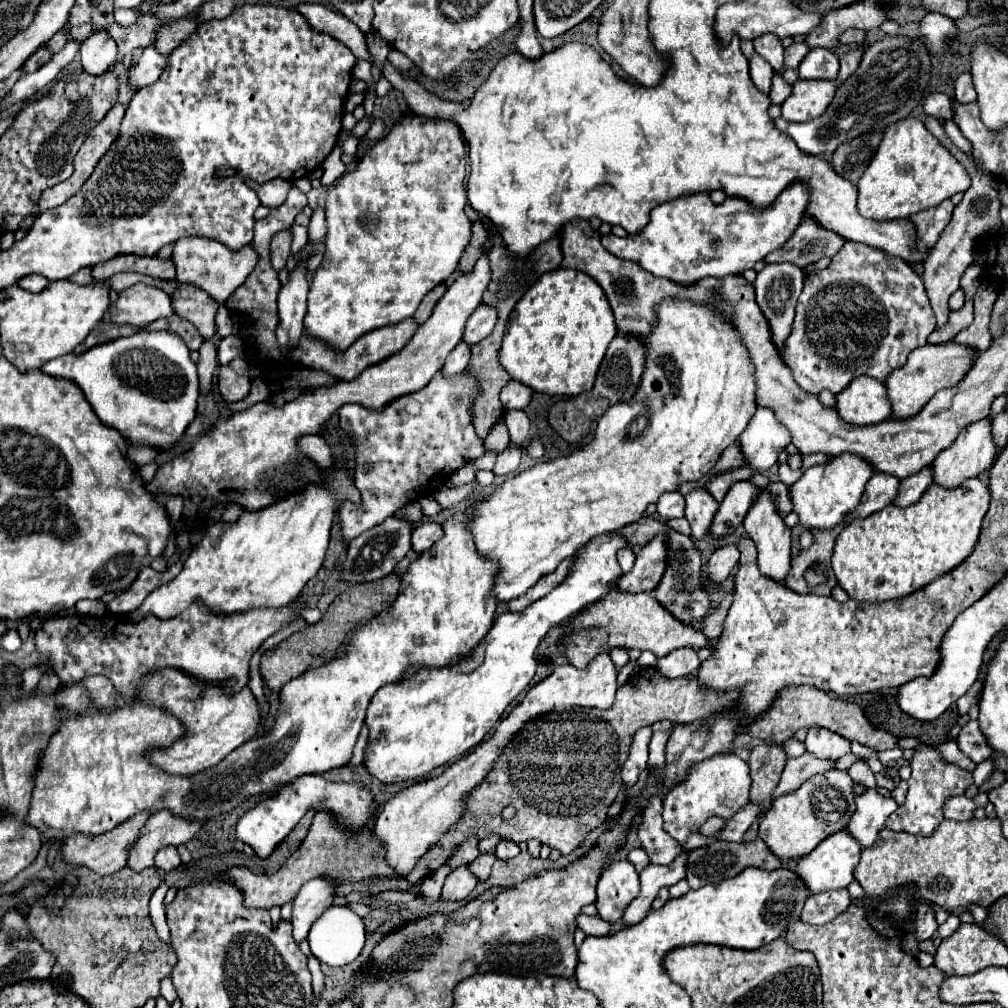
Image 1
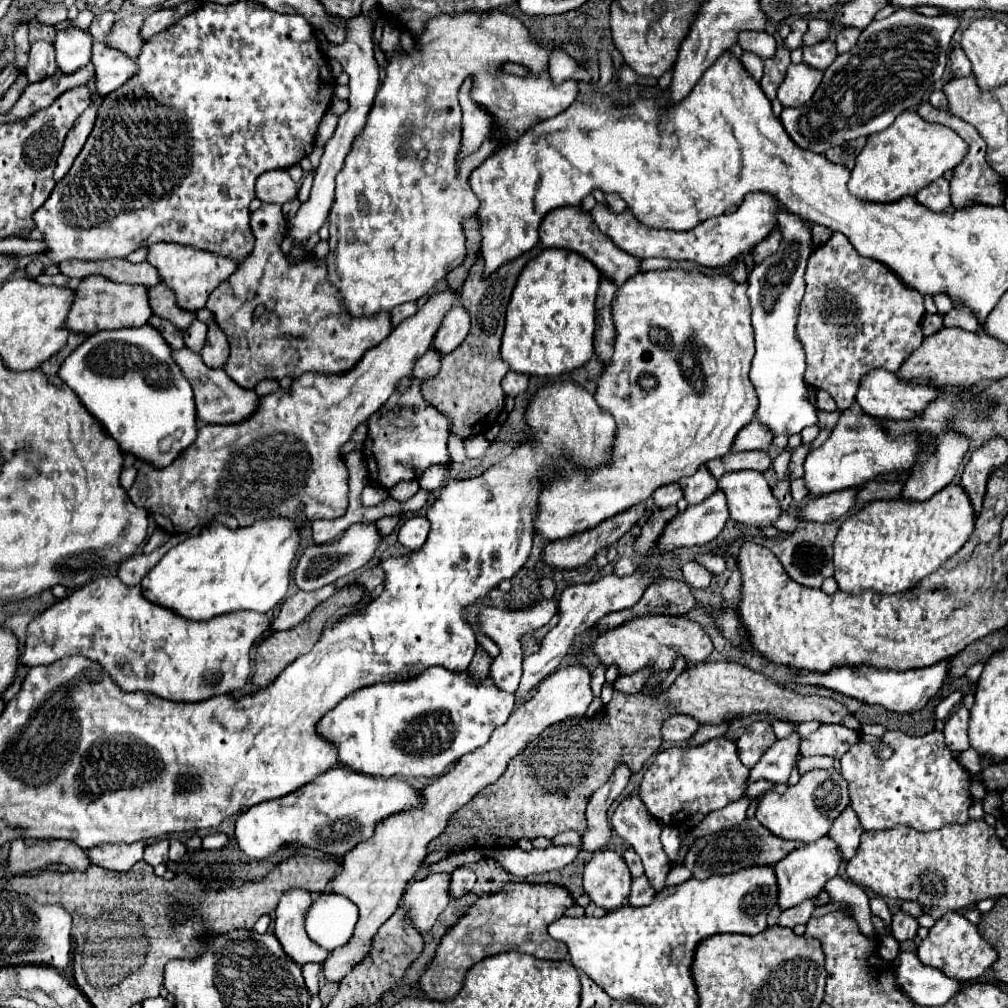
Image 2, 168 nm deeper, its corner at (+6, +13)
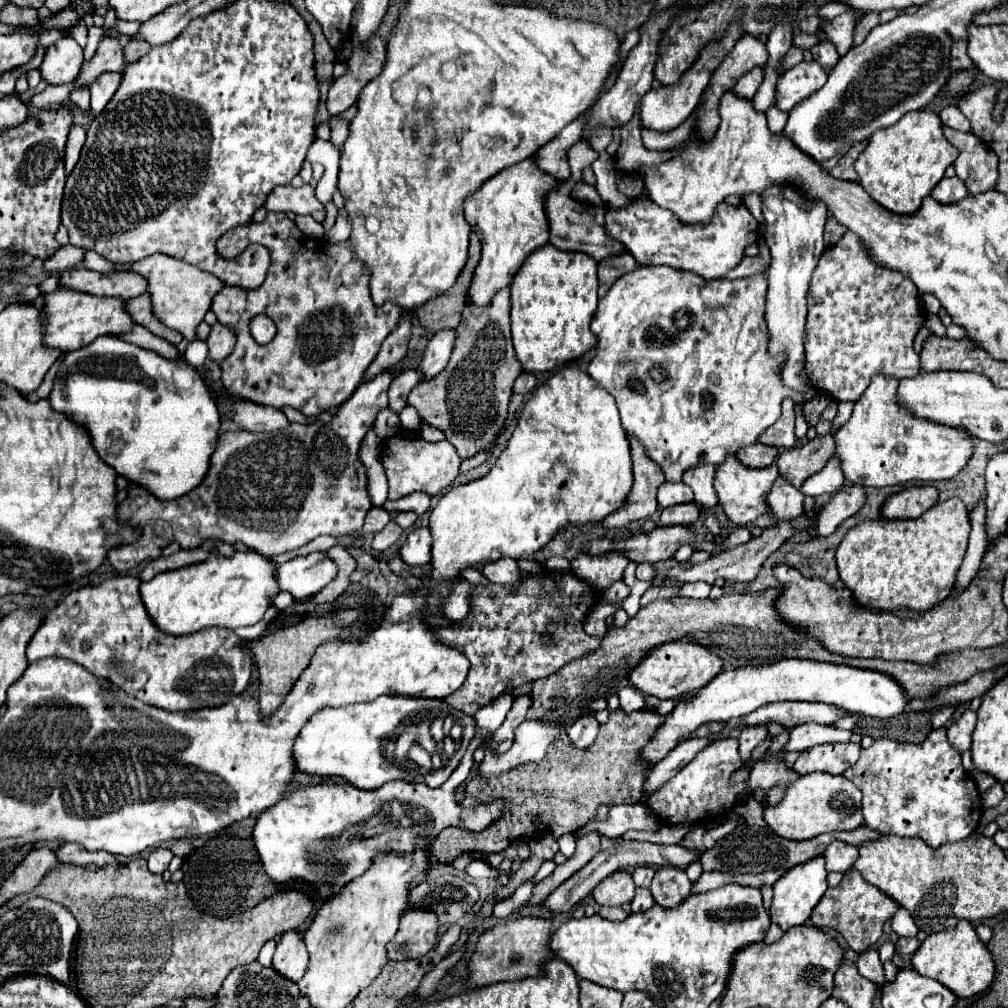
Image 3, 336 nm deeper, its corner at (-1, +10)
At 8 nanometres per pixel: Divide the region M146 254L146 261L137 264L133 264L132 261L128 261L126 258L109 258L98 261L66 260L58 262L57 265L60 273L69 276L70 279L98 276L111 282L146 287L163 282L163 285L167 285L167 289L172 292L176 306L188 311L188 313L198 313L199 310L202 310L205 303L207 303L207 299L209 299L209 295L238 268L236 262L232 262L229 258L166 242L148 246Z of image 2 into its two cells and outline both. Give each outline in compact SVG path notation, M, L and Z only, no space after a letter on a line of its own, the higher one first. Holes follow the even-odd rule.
M166 242L148 246L146 254L148 265L154 266L156 273L159 273L160 282L167 285L167 289L172 292L176 306L188 311L188 313L198 313L199 310L202 310L209 295L238 268L236 262L232 262L229 258Z
M109 258L98 261L66 260L57 265L60 273L70 279L98 276L111 282L146 287L160 284L159 273L147 261L133 264L126 258Z

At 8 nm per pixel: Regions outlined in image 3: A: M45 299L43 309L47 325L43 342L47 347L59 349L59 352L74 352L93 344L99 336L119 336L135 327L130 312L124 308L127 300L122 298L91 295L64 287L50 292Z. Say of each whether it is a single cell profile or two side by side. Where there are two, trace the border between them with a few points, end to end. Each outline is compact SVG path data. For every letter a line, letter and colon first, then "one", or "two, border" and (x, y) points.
A: one

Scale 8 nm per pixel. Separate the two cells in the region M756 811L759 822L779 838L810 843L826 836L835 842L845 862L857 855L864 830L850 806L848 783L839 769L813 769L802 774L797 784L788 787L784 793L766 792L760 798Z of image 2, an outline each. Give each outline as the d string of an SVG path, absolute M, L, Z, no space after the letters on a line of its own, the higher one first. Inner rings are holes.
M813 769L802 774L794 786L786 792L766 792L757 808L756 817L775 836L803 843L816 842L826 836L833 821L850 806L848 783L839 769Z
M847 806L847 809L833 821L833 826L826 837L835 842L841 859L847 862L857 855L862 832L864 830L860 826L857 814L854 813L851 806Z

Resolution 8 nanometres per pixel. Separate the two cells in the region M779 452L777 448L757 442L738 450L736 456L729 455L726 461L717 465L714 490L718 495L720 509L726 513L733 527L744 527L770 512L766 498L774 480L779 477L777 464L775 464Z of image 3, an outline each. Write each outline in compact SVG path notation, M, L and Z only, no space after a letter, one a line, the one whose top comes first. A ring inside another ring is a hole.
M760 442L746 446L736 453L738 461L752 469L765 469L775 464L780 450Z
M729 455L726 461L717 467L714 490L718 495L720 509L726 513L733 527L744 527L770 512L766 498L768 498L774 480L779 477L777 464L772 464L771 467L765 469L752 469L742 465L734 455Z

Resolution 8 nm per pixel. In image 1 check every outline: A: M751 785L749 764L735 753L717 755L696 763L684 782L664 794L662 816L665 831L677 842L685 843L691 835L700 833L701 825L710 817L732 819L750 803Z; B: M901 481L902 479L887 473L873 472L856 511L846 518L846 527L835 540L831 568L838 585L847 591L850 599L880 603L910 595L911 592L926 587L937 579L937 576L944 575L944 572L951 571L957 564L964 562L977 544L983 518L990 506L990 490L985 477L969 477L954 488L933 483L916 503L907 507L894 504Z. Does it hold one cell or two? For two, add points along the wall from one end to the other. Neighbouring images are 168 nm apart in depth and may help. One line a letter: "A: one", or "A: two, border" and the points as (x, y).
A: one
B: two, border (893, 503), (891, 502), (866, 516), (854, 517), (847, 523)

